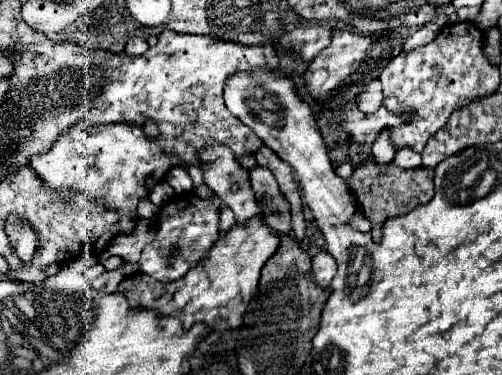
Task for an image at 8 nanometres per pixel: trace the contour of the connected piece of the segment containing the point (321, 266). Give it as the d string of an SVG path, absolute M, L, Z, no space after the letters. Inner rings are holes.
M319 252L313 258L313 278L319 286L329 286L335 272L337 272L337 264L329 252Z

